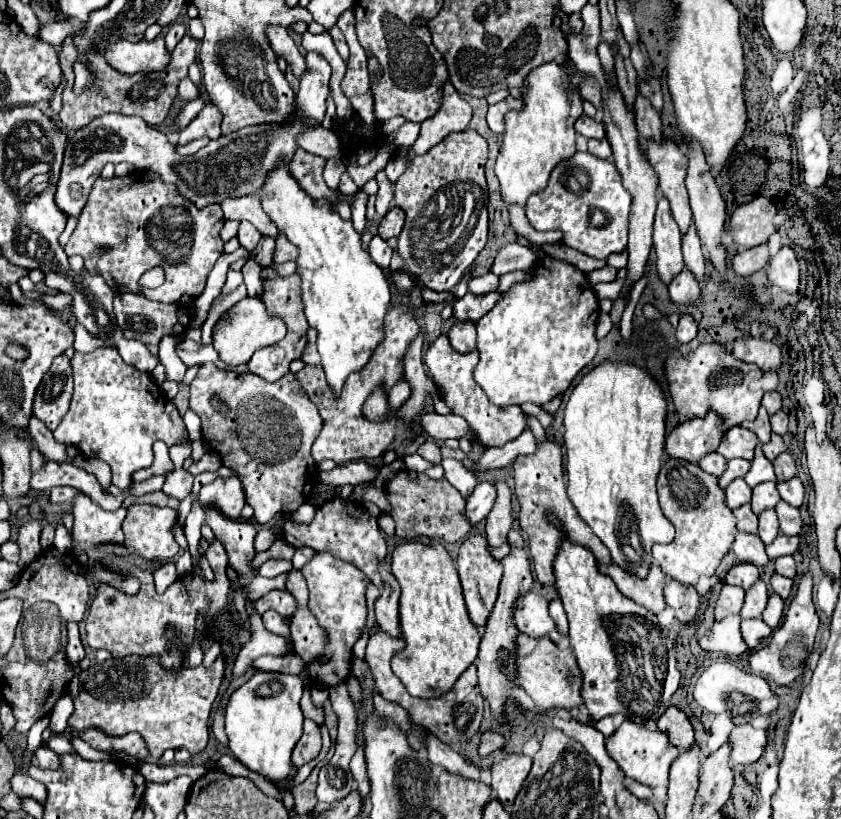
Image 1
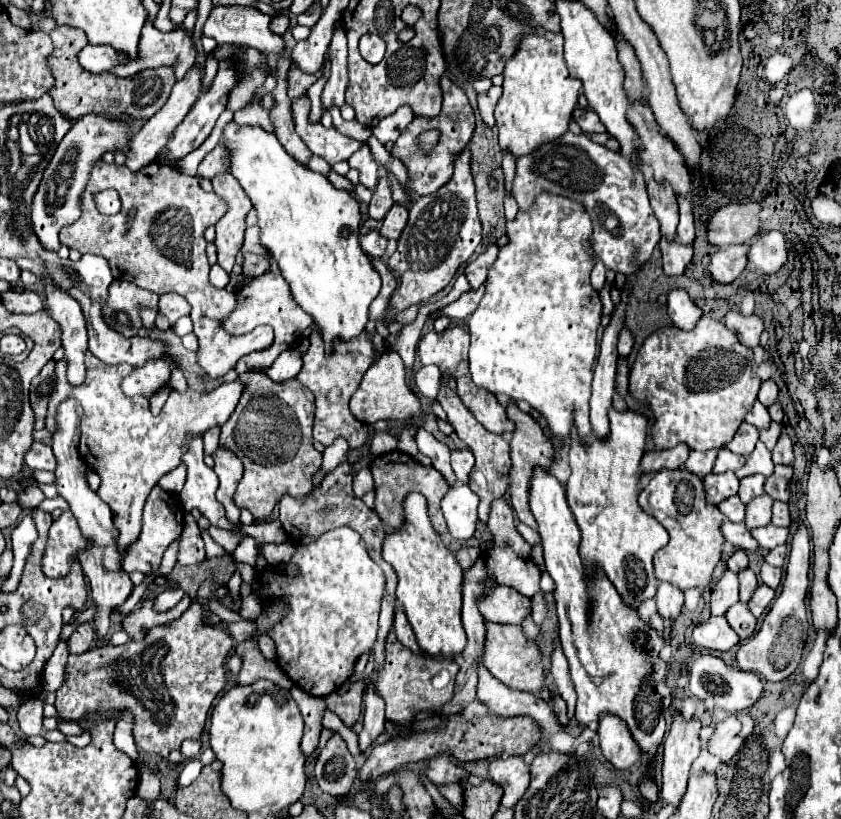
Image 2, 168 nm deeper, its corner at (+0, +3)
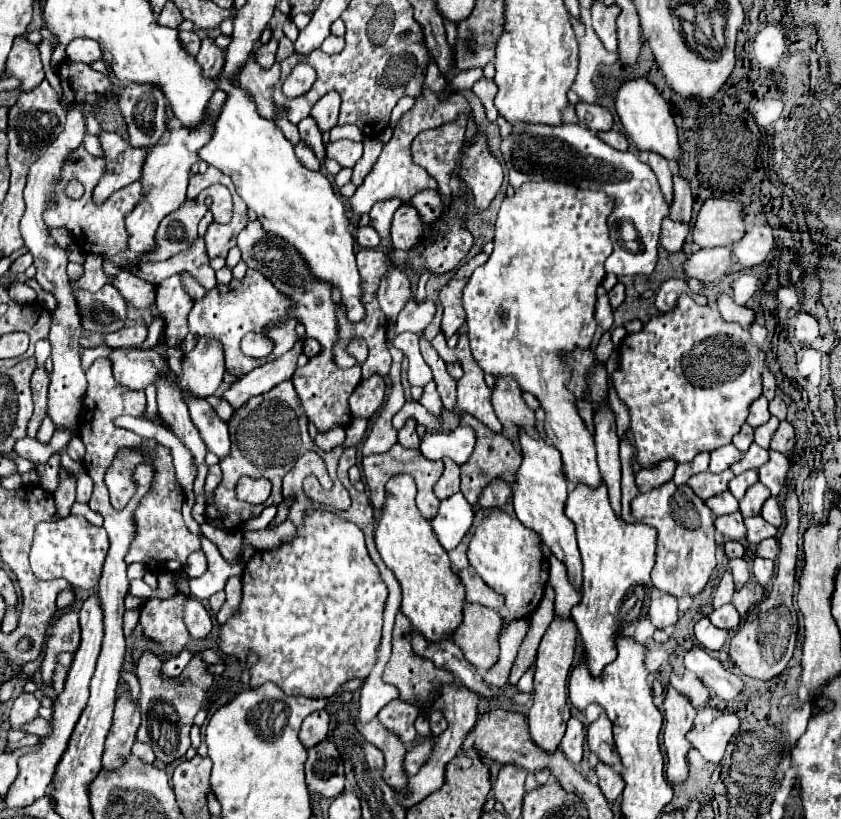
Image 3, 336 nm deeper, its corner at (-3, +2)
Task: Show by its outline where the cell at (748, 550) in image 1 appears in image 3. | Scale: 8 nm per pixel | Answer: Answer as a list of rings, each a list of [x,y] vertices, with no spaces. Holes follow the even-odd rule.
[[[740,512],[728,514],[728,516],[718,516],[716,530],[720,534],[724,534],[726,540],[738,540],[738,542],[746,540],[746,526],[744,526],[744,518]]]

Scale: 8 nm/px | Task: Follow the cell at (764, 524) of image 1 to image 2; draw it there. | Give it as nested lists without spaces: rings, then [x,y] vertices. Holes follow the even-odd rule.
[[[761,495],[761,497],[753,497],[753,501],[745,505],[747,529],[755,529],[755,527],[763,527],[771,523],[771,503],[773,499],[769,495]]]

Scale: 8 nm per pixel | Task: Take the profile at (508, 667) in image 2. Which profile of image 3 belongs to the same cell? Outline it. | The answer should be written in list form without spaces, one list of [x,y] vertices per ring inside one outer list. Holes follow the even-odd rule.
[[[466,604],[464,620],[454,634],[454,642],[460,646],[472,666],[490,670],[498,662],[498,640],[502,636],[502,630],[504,622],[500,620],[500,614],[484,606]]]

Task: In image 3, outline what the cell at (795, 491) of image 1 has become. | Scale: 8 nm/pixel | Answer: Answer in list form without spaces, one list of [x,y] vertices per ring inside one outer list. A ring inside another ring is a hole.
[[[770,450],[770,460],[758,470],[758,476],[760,476],[760,482],[772,492],[774,498],[778,498],[780,490],[784,488],[788,470],[790,470],[790,460],[784,454]]]

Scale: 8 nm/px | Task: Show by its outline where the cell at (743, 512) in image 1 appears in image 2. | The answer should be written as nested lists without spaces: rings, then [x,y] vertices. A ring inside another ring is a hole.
[[[727,497],[725,501],[721,501],[721,505],[717,505],[719,511],[729,519],[729,521],[743,521],[745,519],[745,505],[739,501],[739,497]]]

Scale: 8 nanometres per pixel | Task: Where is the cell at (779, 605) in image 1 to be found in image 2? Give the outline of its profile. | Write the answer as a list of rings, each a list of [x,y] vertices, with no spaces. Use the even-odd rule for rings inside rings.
[[[759,585],[759,587],[755,589],[755,593],[753,593],[753,597],[749,599],[747,607],[749,607],[749,611],[751,611],[757,619],[761,619],[763,613],[765,613],[765,609],[767,609],[767,605],[771,603],[773,597],[775,597],[775,591],[773,591],[773,589],[769,589],[767,585]]]

